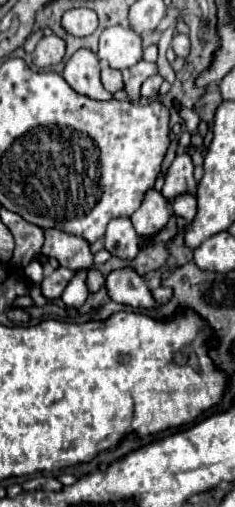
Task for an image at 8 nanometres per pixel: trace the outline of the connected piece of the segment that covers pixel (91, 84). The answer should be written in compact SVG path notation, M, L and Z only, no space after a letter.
M78 49L66 61L62 75L68 81L68 85L80 95L86 95L90 99L100 99L100 101L112 99L112 93L108 93L100 83L98 55L92 53L90 49Z

